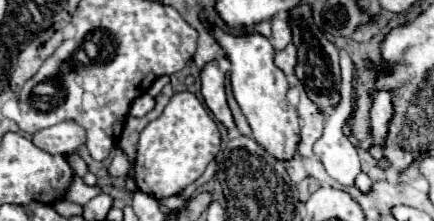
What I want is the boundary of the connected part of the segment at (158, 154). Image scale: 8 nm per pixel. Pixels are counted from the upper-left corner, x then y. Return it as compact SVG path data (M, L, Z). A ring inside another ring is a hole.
M190 91L174 93L162 115L150 121L140 133L138 157L134 161L136 187L156 199L172 197L196 181L218 151L220 131L206 105Z

